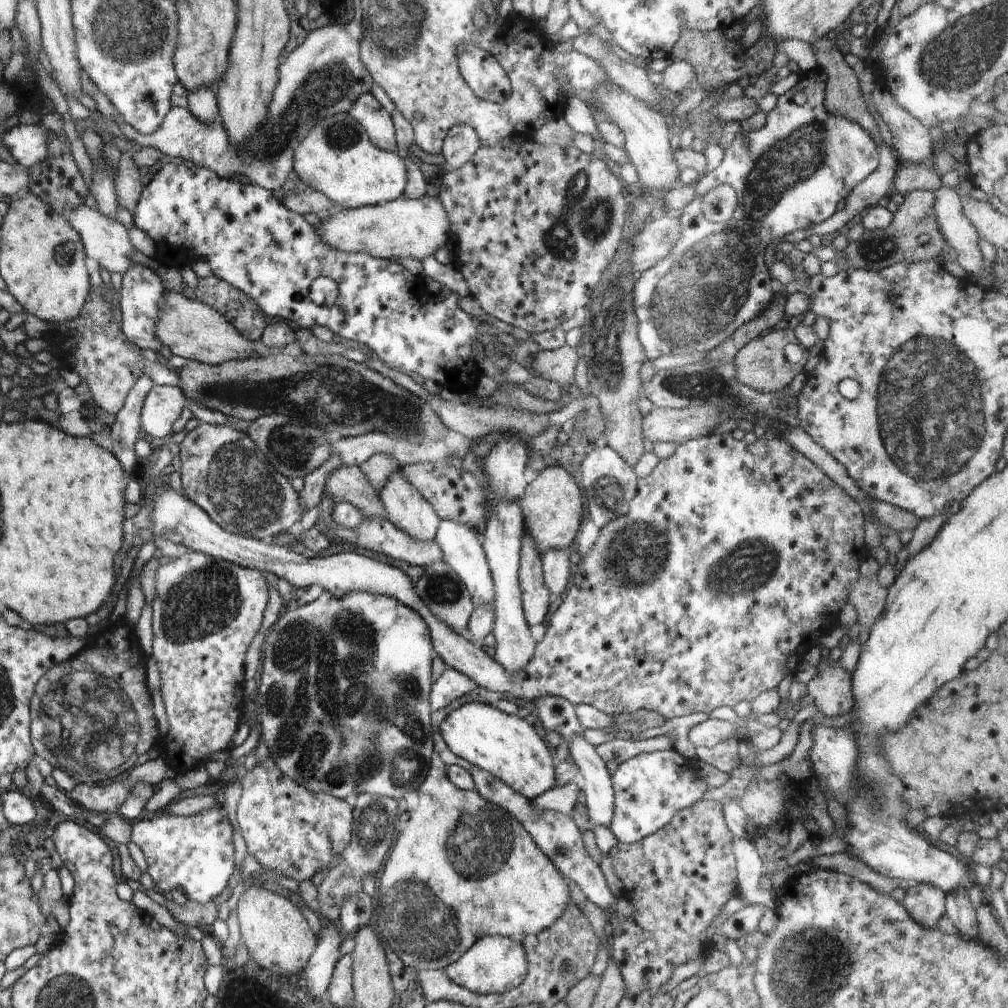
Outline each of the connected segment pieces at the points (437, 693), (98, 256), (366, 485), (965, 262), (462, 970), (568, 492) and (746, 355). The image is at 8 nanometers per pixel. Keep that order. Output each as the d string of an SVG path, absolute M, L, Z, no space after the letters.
M446 666L443 674L433 683L429 694L429 708L440 710L448 706L452 700L460 698L474 688L474 680L459 670Z
M85 203L72 210L67 210L64 217L81 235L85 256L94 258L101 269L106 268L108 272L118 272L123 275L131 268L133 264L130 263L128 256L135 248L132 246L128 231L122 223L112 217L106 218L98 209L90 208Z
M341 466L335 470L325 482L325 492L336 503L353 504L364 517L380 517L387 519L379 490L367 480L361 468Z
M941 186L935 191L934 210L946 244L958 252L957 261L972 279L980 279L988 265L978 248L979 234L966 218L956 190Z
M500 935L480 937L457 961L446 967L452 982L479 995L499 995L516 988L526 976L527 960L523 944L517 938Z
M558 465L543 468L536 479L528 483L518 502L525 518L525 532L535 540L540 552L574 548L576 532L586 514L586 504L580 482L566 469Z
M794 326L786 329L772 329L749 343L746 343L733 360L738 382L762 393L778 394L784 392L803 368L810 352L798 342Z

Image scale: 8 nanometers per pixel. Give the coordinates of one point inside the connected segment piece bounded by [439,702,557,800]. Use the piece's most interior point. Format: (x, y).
(508, 747)

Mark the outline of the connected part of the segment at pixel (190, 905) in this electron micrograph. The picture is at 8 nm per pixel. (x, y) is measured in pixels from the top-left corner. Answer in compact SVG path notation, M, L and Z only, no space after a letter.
M166 900L161 904L166 907L170 914L185 926L210 926L218 917L218 906L214 900L209 900L206 904L188 900L183 905L179 905L173 900Z

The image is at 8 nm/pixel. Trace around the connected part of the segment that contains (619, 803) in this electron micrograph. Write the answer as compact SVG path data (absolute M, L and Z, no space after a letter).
M675 749L640 753L618 765L611 776L614 791L610 830L620 843L630 844L654 834L680 810L707 797L709 787L702 782L692 763Z

